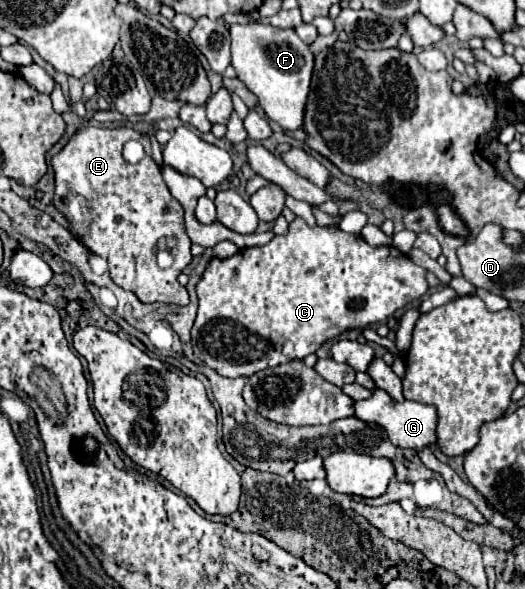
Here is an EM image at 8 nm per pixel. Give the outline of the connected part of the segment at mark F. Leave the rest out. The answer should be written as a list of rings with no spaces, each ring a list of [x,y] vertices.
[[[263,22],[231,24],[231,66],[237,78],[259,98],[267,118],[275,120],[285,130],[303,126],[303,108],[309,92],[313,54],[307,44],[295,36],[295,30],[281,30]]]

